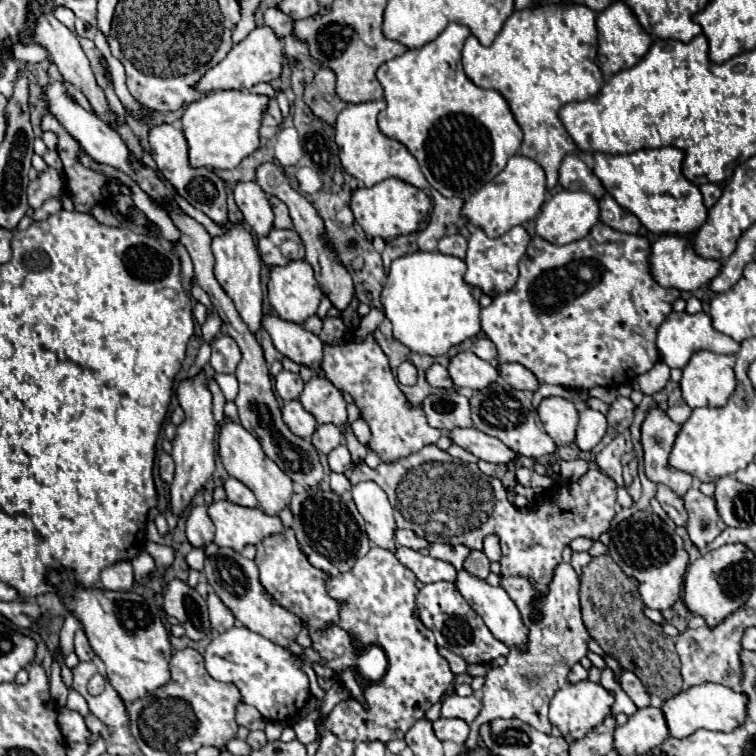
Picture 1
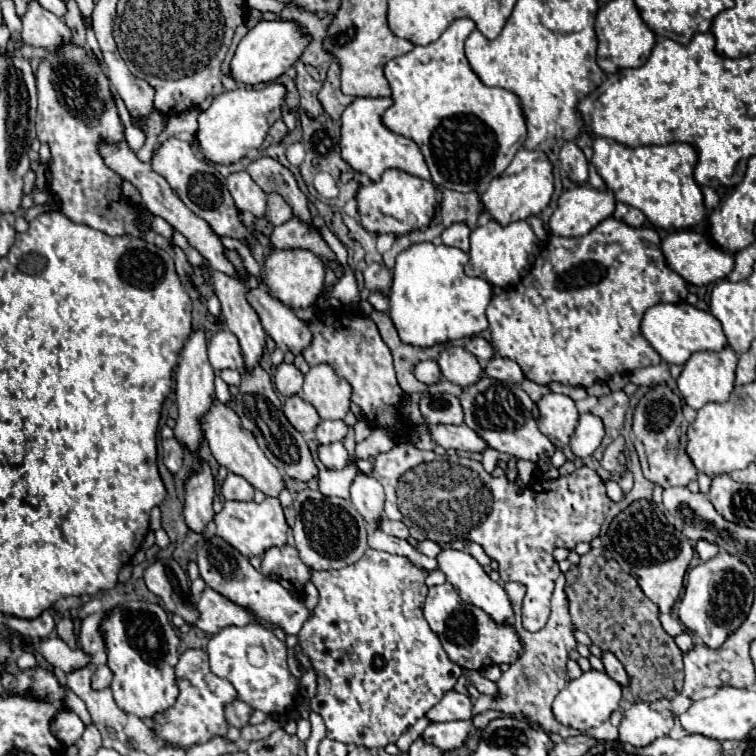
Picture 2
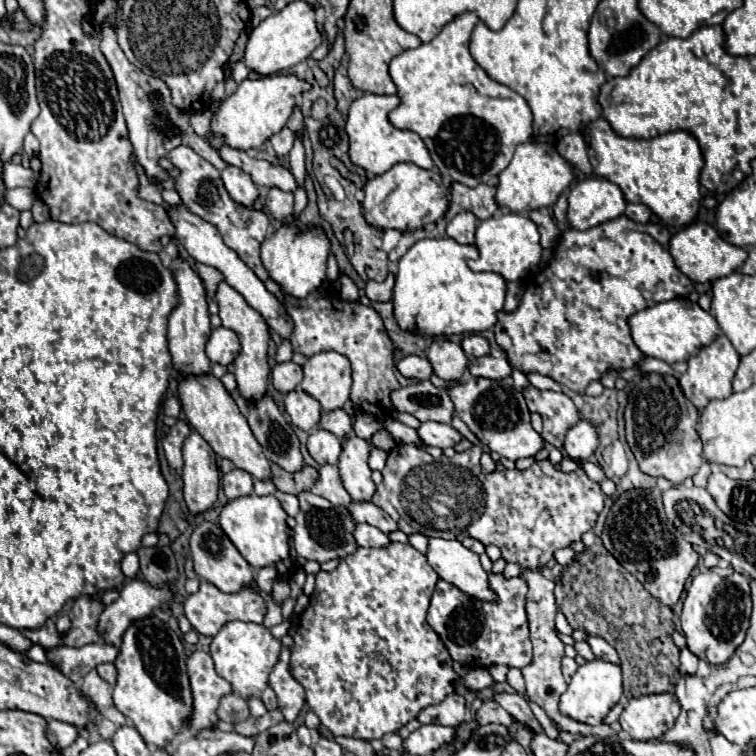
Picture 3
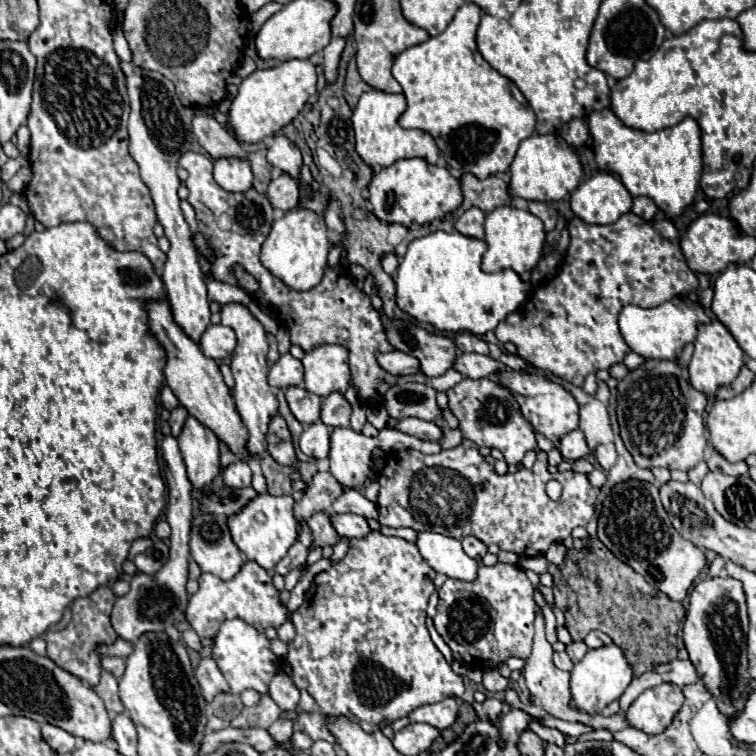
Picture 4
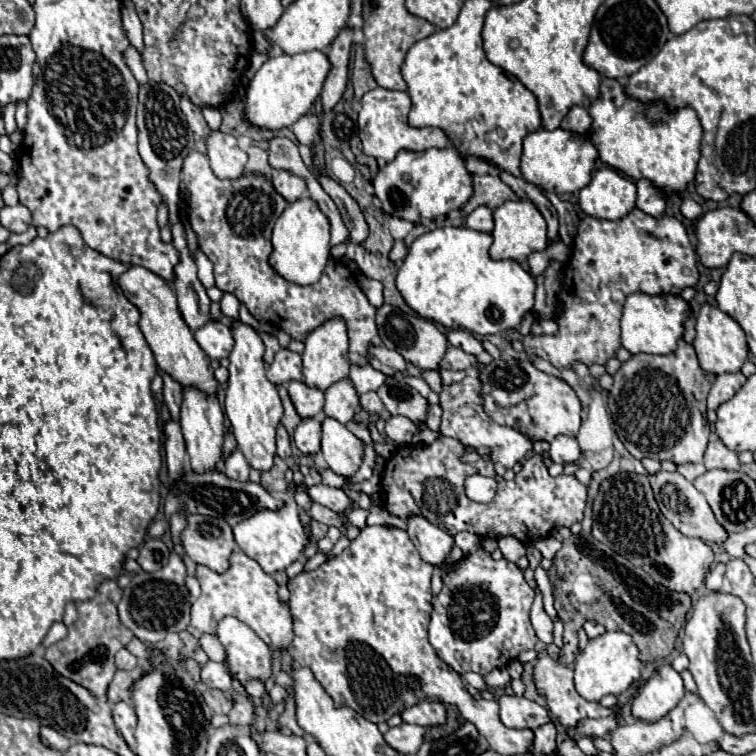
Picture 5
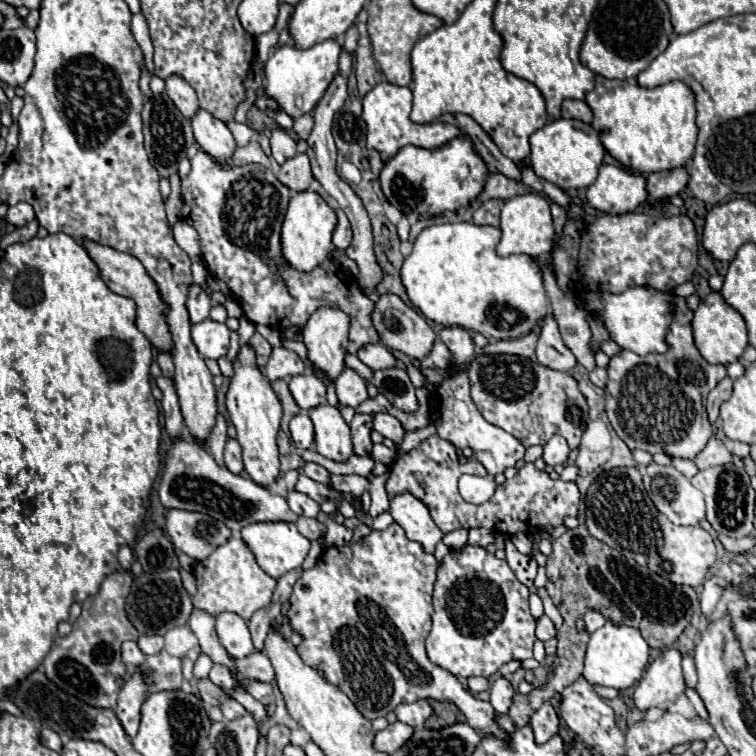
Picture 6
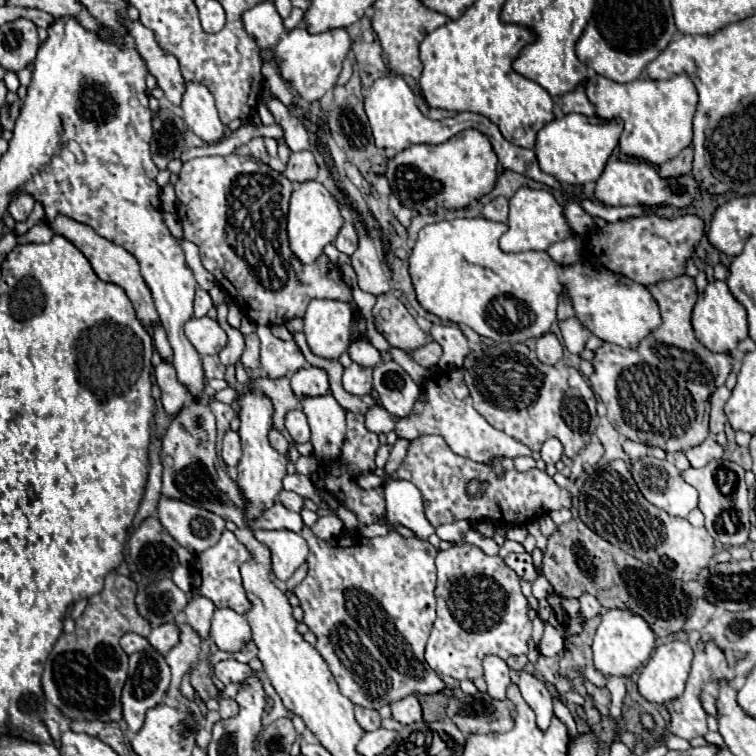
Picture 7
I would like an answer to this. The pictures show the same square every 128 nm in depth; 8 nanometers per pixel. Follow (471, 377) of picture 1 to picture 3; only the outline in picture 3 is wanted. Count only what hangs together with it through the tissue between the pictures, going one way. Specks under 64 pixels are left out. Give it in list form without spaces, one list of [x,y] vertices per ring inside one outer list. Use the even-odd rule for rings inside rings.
[[[436,340],[428,348],[428,360],[434,368],[434,374],[446,382],[458,382],[468,370],[468,356],[460,344],[450,340]]]

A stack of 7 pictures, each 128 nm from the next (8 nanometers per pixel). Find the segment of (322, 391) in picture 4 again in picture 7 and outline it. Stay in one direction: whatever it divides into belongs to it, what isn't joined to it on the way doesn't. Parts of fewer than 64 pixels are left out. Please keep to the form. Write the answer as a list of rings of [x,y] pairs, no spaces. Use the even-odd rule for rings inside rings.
[[[312,300],[304,316],[304,334],[310,350],[326,360],[338,360],[348,350],[352,306],[338,300]]]

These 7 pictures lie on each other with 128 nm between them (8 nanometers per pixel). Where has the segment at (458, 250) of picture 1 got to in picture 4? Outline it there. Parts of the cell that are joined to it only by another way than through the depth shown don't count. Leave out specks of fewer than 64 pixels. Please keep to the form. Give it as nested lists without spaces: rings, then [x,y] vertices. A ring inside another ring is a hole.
[[[470,208],[460,216],[460,220],[456,220],[454,228],[464,236],[484,240],[484,218],[486,214],[480,208]]]

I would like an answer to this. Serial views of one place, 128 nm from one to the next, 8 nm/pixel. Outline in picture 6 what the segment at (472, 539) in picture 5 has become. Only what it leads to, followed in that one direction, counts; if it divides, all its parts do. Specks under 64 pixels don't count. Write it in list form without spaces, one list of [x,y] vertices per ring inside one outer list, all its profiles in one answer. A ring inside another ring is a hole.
[[[458,528],[458,530],[448,532],[448,534],[444,536],[444,540],[442,540],[442,542],[444,542],[450,550],[454,550],[454,548],[462,548],[462,546],[466,544],[466,540],[468,540],[468,530]]]

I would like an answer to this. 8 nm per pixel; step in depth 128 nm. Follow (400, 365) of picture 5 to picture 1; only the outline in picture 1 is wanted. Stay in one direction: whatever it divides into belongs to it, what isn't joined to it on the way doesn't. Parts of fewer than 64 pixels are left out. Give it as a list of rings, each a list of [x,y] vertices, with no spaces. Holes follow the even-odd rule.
[[[434,364],[428,372],[426,372],[426,378],[428,378],[428,382],[430,382],[430,386],[434,386],[434,388],[454,388],[454,384],[452,384],[452,378],[448,376],[448,370],[444,368],[444,366],[440,366],[440,364]]]

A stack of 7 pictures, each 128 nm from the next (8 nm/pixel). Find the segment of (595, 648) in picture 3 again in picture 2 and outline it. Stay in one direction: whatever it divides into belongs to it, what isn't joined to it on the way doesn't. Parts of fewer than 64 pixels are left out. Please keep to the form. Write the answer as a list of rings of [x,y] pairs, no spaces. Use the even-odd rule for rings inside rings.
[[[604,652],[602,662],[604,662],[604,666],[606,666],[608,676],[612,676],[612,680],[616,680],[620,686],[628,686],[628,674],[626,674],[624,666],[620,664],[620,660],[618,660],[614,654]]]

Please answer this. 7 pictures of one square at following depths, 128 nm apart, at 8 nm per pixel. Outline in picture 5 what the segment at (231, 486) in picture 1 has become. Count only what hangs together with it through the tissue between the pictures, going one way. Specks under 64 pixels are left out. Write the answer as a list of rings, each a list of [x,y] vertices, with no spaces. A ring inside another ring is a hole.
[[[240,450],[232,452],[226,460],[226,470],[224,474],[232,480],[240,480],[240,482],[248,482],[248,474],[250,474],[250,464],[246,462],[244,454]]]

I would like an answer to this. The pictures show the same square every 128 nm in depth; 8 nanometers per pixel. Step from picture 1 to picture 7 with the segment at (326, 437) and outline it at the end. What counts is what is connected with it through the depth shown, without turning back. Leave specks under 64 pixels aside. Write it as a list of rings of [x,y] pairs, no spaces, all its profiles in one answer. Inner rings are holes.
[[[354,362],[344,370],[342,386],[348,394],[354,394],[354,396],[368,394],[372,390],[372,368],[366,368]]]

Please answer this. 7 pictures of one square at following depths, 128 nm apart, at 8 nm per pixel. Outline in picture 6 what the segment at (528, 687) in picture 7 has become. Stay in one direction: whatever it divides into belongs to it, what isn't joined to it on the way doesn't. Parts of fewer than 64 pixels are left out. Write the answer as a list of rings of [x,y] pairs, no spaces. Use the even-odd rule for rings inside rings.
[[[544,702],[530,718],[530,726],[534,732],[534,740],[536,744],[544,744],[548,742],[554,734],[558,734],[558,714],[556,710]]]

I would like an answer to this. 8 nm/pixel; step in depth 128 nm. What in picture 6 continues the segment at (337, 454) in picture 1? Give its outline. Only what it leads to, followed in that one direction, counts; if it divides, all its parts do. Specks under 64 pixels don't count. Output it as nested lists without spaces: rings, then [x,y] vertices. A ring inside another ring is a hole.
[[[300,412],[290,420],[290,432],[296,448],[312,448],[314,446],[314,432],[312,432],[312,420],[306,412]]]

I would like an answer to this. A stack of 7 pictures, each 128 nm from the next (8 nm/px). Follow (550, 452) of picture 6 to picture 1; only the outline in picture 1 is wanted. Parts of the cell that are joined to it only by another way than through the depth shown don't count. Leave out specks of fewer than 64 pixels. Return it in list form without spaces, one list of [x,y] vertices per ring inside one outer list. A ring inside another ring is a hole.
[[[582,410],[576,432],[576,444],[580,450],[592,450],[606,434],[606,416],[598,410]]]

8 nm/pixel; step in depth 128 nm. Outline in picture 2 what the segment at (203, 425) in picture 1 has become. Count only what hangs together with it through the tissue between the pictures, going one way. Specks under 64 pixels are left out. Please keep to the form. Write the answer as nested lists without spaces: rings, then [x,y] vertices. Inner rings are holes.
[[[202,330],[192,332],[192,336],[186,340],[186,344],[180,352],[180,362],[178,362],[178,370],[176,370],[176,400],[178,400],[180,416],[174,426],[174,436],[192,454],[198,454],[198,448],[204,438],[200,418],[212,408],[212,402],[214,402],[214,368],[208,362],[206,344],[208,342],[206,342]]]

